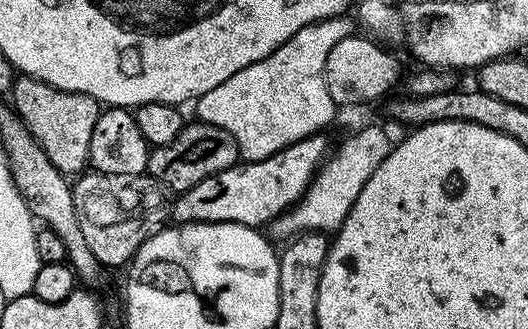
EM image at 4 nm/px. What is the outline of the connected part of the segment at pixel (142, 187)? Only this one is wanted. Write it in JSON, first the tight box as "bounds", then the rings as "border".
{"bounds":[72,170,168,269],"border":[[[90,170],[79,175],[72,187],[80,230],[84,230],[84,239],[103,269],[129,265],[138,253],[138,247],[154,235],[163,223],[161,220],[168,216],[168,189],[149,174],[125,176]]]}

